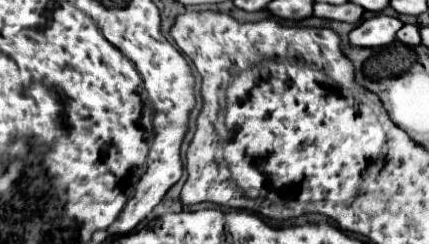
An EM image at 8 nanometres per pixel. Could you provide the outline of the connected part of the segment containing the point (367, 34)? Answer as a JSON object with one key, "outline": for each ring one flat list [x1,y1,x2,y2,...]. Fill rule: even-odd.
{"outline":[[375,16,375,18,363,20,357,28,349,32,349,44,357,48,387,46,395,40,395,34,401,26,403,24,391,16]]}

